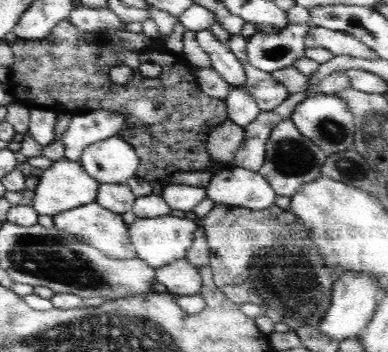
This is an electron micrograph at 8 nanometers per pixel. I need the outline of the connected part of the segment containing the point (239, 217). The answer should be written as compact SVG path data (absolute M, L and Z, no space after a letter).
M218 203L208 215L198 218L196 226L206 235L214 283L232 302L261 306L266 316L272 316L270 312L274 312L280 316L276 322L284 322L294 330L315 326L324 318L326 310L330 308L335 278L310 239L310 229L292 211L286 211L275 204L264 210L252 210L244 206Z

